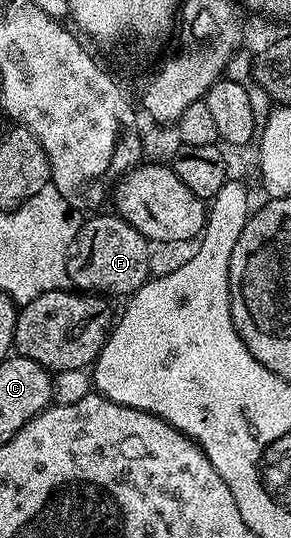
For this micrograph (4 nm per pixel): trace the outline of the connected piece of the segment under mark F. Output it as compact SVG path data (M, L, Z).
M96 213L82 223L70 250L67 251L67 270L70 285L79 292L90 292L100 296L123 294L130 296L140 290L152 277L152 243L147 241L137 228L114 213Z

